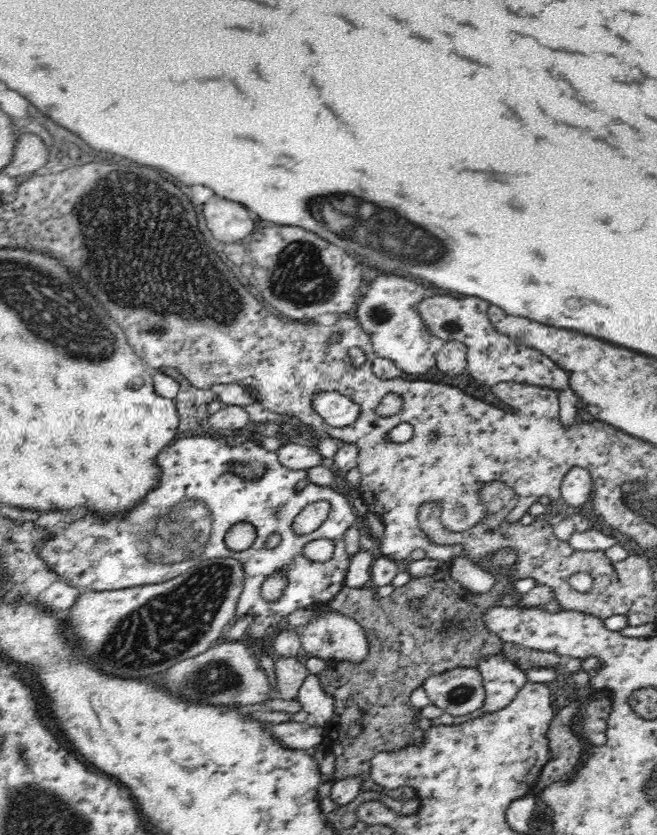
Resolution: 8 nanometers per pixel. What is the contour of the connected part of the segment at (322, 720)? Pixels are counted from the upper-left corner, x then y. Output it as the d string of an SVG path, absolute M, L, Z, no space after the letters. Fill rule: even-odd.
M309 674L304 679L297 699L315 723L324 726L328 720L334 718L335 700L323 689L318 675Z

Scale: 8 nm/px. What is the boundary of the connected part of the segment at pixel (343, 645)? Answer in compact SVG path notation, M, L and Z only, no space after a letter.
M323 603L318 607L324 605L327 605L327 609L324 612L308 618L308 622L300 628L302 650L304 650L306 654L310 654L310 656L320 657L324 660L327 658L334 658L336 660L344 661L351 660L352 663L360 663L361 661L364 661L367 656L369 645L362 628L350 617L346 617L336 611L332 611L330 606L328 606L328 603Z

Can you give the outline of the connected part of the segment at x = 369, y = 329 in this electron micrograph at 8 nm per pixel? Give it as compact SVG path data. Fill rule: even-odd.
M376 274L356 306L355 318L372 341L376 356L390 359L401 372L415 376L434 368L436 354L445 343L432 334L418 312L417 304L426 297L424 292L424 286L406 278Z

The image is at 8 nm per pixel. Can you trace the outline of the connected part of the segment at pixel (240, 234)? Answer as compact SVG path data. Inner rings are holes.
M212 196L204 204L204 216L212 234L222 242L242 240L254 230L250 212L242 204L224 200L220 196Z

